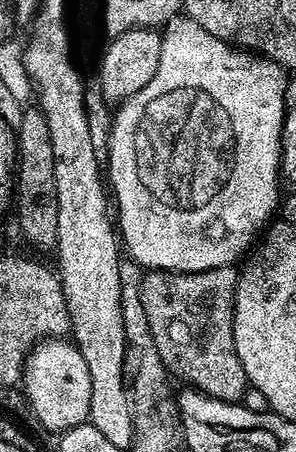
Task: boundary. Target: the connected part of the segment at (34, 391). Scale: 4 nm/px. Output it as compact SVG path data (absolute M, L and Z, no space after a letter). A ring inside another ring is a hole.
M57 337L37 343L24 361L23 387L37 421L46 430L63 433L89 422L90 369L86 369L86 361L75 342Z

